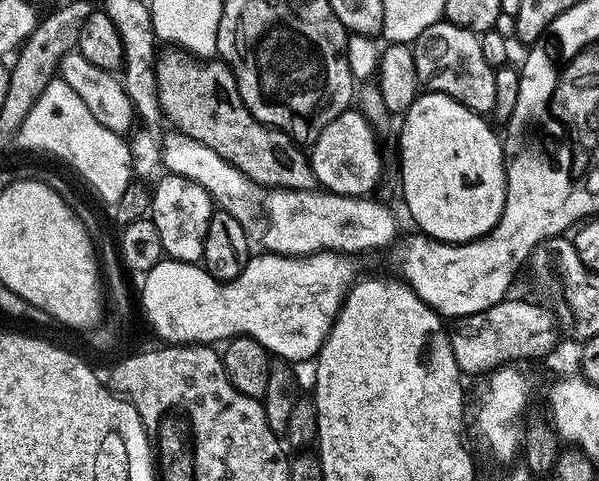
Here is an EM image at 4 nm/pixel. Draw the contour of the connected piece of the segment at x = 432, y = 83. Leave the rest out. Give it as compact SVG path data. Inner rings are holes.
M441 20L430 24L415 42L411 43L419 85L425 91L445 94L481 116L491 115L494 108L496 70L482 56L479 37L466 28Z

